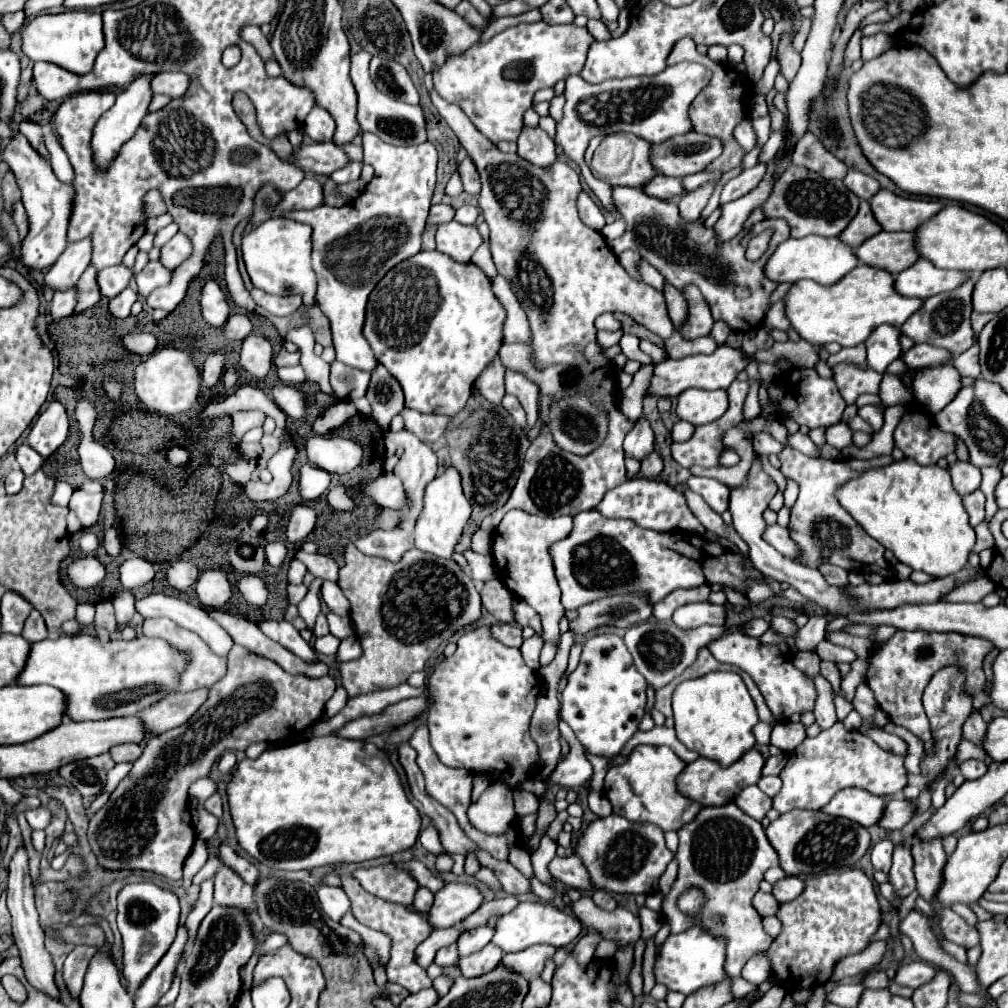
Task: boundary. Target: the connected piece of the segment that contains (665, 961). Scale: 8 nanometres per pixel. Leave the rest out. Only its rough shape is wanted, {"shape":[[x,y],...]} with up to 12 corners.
{"shape":[[698,926],[658,948],[654,978],[692,994],[724,974],[724,940]]}

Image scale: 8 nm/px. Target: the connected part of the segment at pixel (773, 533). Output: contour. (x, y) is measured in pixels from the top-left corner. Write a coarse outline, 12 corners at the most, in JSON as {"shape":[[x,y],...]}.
{"shape":[[780,524],[764,530],[764,540],[790,560],[798,558],[798,546]]}

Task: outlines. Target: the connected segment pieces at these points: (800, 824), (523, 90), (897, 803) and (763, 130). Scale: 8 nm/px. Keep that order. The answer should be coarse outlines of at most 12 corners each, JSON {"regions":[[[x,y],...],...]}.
{"regions":[[[792,810],[766,828],[788,876],[852,868],[862,824]],[[518,24],[448,56],[434,88],[494,144],[594,38]],[[892,798],[878,824],[896,830],[916,814],[914,802]],[[770,116],[752,118],[756,146],[770,136]]]}

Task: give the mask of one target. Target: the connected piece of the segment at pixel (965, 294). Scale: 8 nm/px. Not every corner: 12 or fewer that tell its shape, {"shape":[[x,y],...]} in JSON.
{"shape":[[972,276],[924,300],[900,328],[962,354],[974,344]]}

